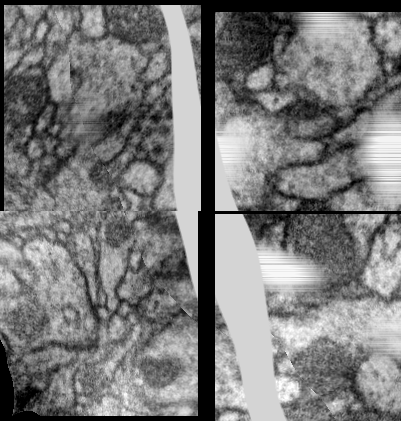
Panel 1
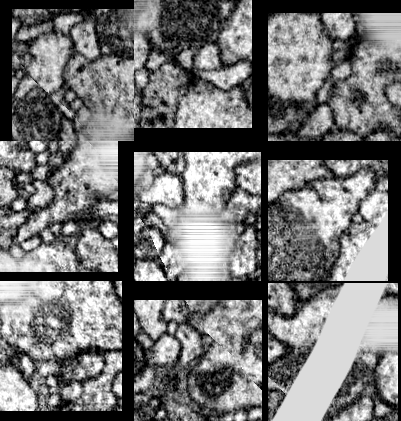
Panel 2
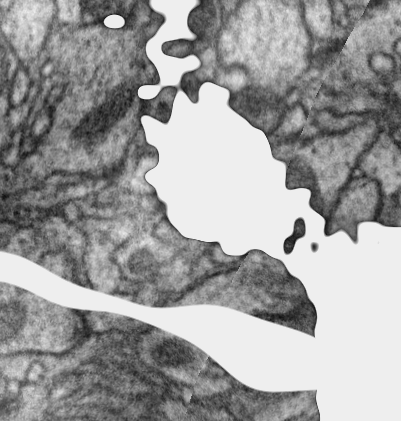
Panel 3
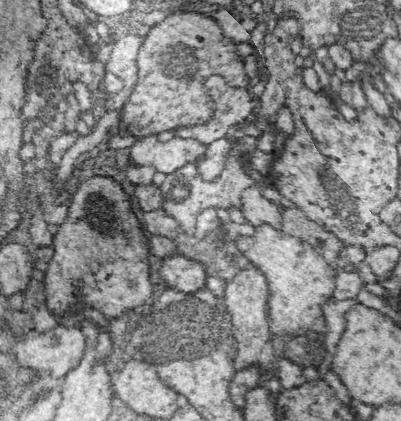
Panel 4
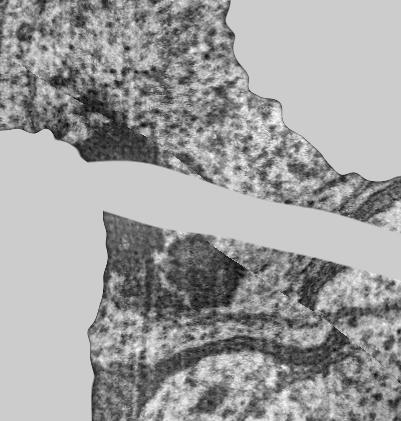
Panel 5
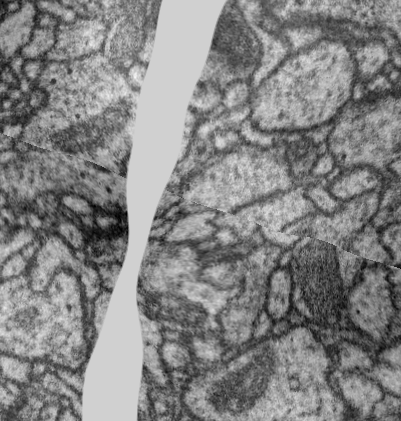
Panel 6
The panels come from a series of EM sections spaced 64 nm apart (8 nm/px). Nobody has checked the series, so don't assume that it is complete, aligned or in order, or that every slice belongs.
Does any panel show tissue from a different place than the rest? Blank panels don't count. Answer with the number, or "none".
5

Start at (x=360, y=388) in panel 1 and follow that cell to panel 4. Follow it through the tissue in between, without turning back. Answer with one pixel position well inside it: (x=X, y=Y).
(x=54, y=355)

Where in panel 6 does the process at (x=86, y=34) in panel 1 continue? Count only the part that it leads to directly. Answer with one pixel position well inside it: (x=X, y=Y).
(x=44, y=41)

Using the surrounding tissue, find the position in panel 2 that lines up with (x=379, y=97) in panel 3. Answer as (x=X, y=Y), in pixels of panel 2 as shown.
(x=396, y=130)

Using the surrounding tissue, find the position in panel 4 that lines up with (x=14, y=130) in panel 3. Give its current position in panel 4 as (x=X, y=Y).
(x=313, y=50)

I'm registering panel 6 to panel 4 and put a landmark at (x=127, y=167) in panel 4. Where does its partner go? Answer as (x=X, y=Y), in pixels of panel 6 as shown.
(x=161, y=369)

